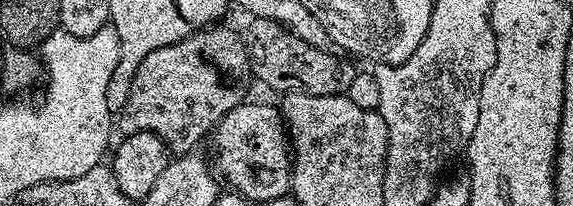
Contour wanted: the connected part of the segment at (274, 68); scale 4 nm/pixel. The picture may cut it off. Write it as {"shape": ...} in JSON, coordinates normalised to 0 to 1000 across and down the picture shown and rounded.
{"shape":[[[440,83],[435,97],[433,146],[424,146],[422,194],[433,252],[433,311],[442,379],[447,374],[468,432],[483,432],[489,461],[499,451],[539,451],[541,461],[593,461],[618,403],[625,335],[607,296],[592,296],[586,257],[555,248],[541,228],[520,170],[513,170],[508,141],[497,141],[482,102],[473,102],[462,83]]]}

